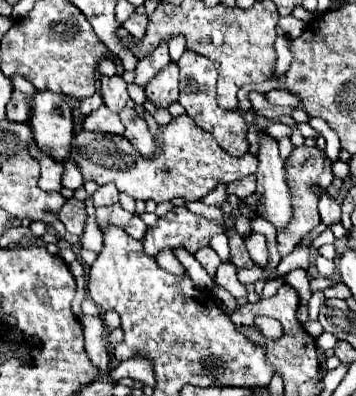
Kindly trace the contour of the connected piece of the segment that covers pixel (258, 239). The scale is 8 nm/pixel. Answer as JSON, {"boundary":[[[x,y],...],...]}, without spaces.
{"boundary":[[[249,235],[249,237],[245,239],[245,245],[247,245],[247,251],[249,251],[251,259],[255,261],[255,265],[265,267],[267,261],[269,261],[265,237],[263,237],[263,235]]]}

